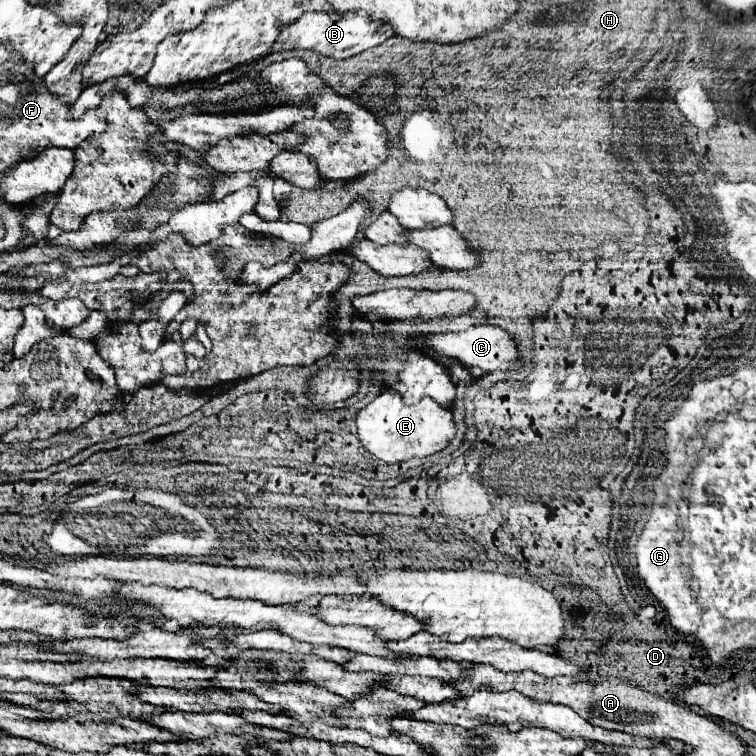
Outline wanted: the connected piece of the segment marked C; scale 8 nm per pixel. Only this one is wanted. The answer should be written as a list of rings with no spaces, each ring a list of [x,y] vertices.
[[[471,326],[461,332],[429,332],[429,334],[419,334],[417,338],[423,340],[423,344],[435,350],[439,356],[457,360],[465,368],[481,368],[483,372],[489,372],[489,370],[507,370],[507,368],[517,370],[521,366],[515,342],[505,330],[497,326]]]

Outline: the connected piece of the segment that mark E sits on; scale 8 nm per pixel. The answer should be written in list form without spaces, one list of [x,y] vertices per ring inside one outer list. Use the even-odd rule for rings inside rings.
[[[383,390],[375,400],[371,400],[371,404],[357,412],[357,430],[365,450],[385,464],[395,464],[445,448],[455,434],[455,424],[451,410],[441,408],[429,396],[425,396],[417,406],[405,406],[397,392]]]

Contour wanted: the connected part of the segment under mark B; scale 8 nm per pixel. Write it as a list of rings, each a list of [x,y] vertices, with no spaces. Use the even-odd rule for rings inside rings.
[[[305,12],[297,18],[289,28],[281,30],[279,38],[273,44],[273,50],[293,50],[293,48],[309,48],[323,56],[331,56],[337,60],[351,58],[367,48],[373,48],[393,36],[393,28],[381,20],[369,20],[365,12],[345,12],[345,14],[327,14],[327,12]]]

